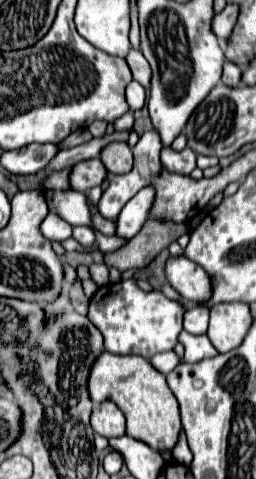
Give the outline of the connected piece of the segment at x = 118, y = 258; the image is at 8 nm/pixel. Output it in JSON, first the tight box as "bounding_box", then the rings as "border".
{"bounding_box":[103,220,187,272],"border":[[[147,220],[127,244],[117,248],[115,252],[103,254],[103,260],[107,266],[117,268],[119,272],[127,270],[139,270],[147,266],[163,248],[167,248],[171,242],[175,242],[181,234],[187,234],[187,224],[175,224],[175,222],[159,222],[159,220]]]}

